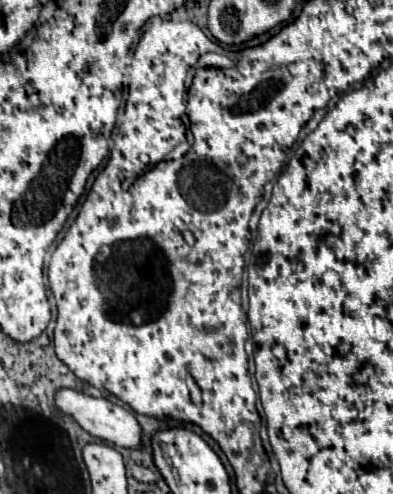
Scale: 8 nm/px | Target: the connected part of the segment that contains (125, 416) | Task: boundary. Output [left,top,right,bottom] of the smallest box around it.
[56,389,142,449]

